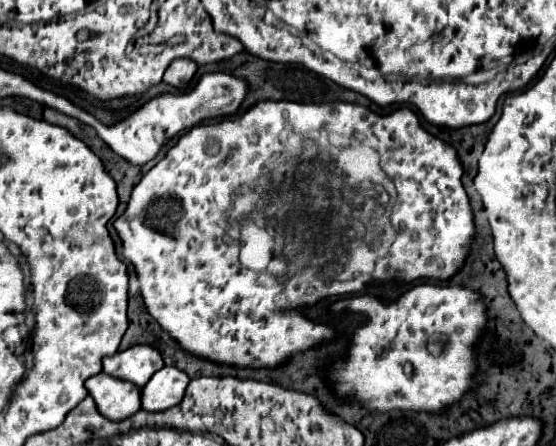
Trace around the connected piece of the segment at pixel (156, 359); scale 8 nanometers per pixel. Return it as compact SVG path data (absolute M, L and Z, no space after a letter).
M133 345L113 357L103 359L103 373L129 381L137 387L143 387L161 367L163 359L151 345Z

